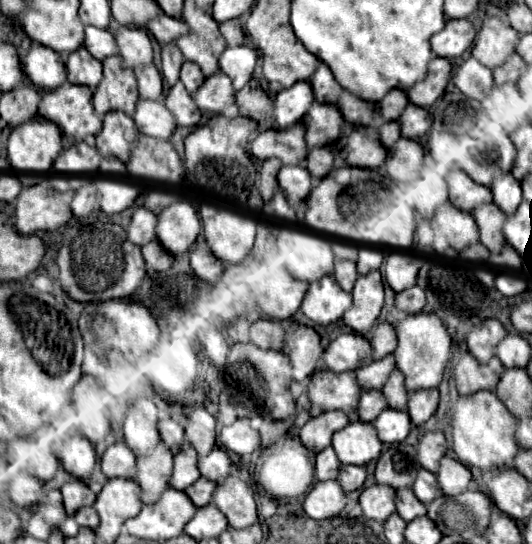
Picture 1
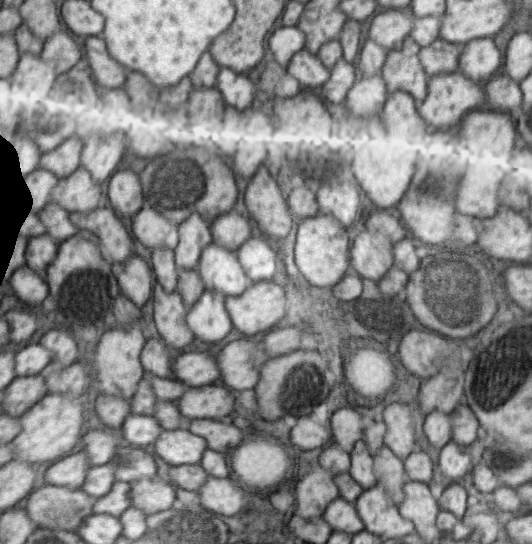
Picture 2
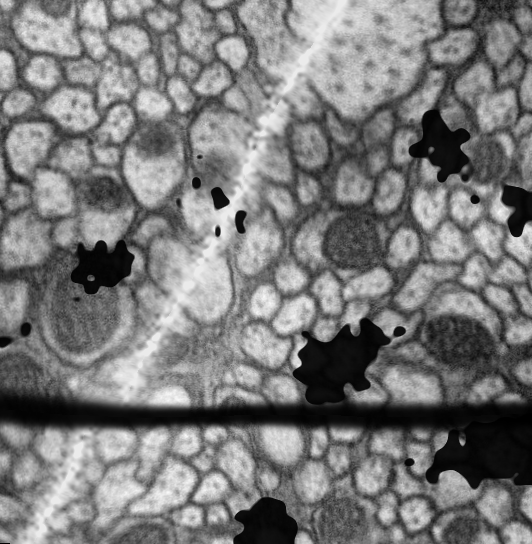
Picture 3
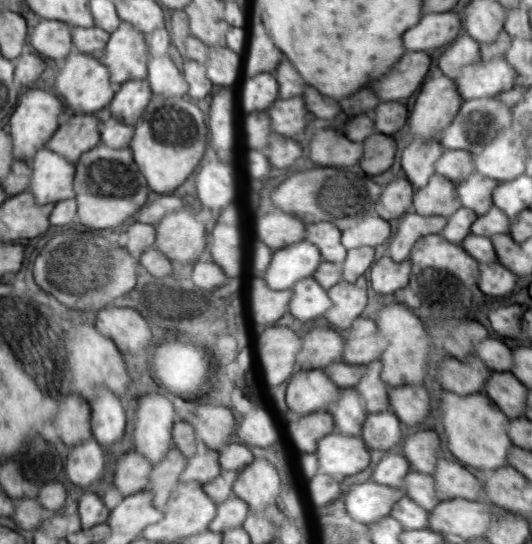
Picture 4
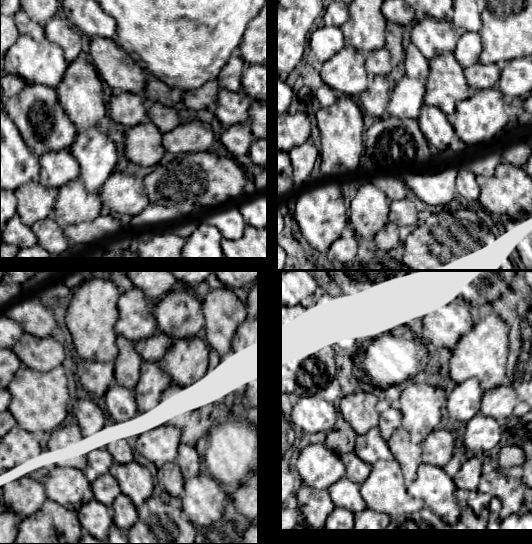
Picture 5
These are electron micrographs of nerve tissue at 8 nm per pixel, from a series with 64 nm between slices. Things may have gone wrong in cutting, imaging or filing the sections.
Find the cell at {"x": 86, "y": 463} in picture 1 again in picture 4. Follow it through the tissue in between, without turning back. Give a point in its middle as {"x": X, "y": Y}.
{"x": 85, "y": 465}

